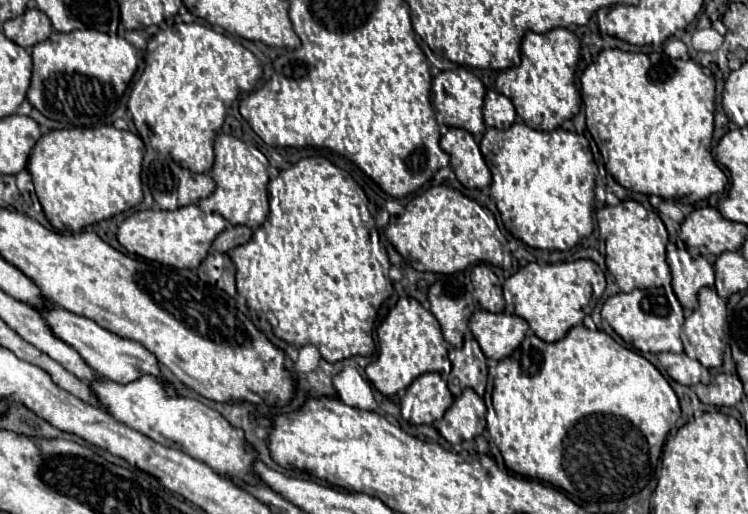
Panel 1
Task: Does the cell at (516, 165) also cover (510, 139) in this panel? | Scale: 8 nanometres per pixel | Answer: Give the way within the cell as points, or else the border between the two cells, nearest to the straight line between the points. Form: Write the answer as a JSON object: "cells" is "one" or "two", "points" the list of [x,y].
{"cells":"one","points":[[513,150]]}

